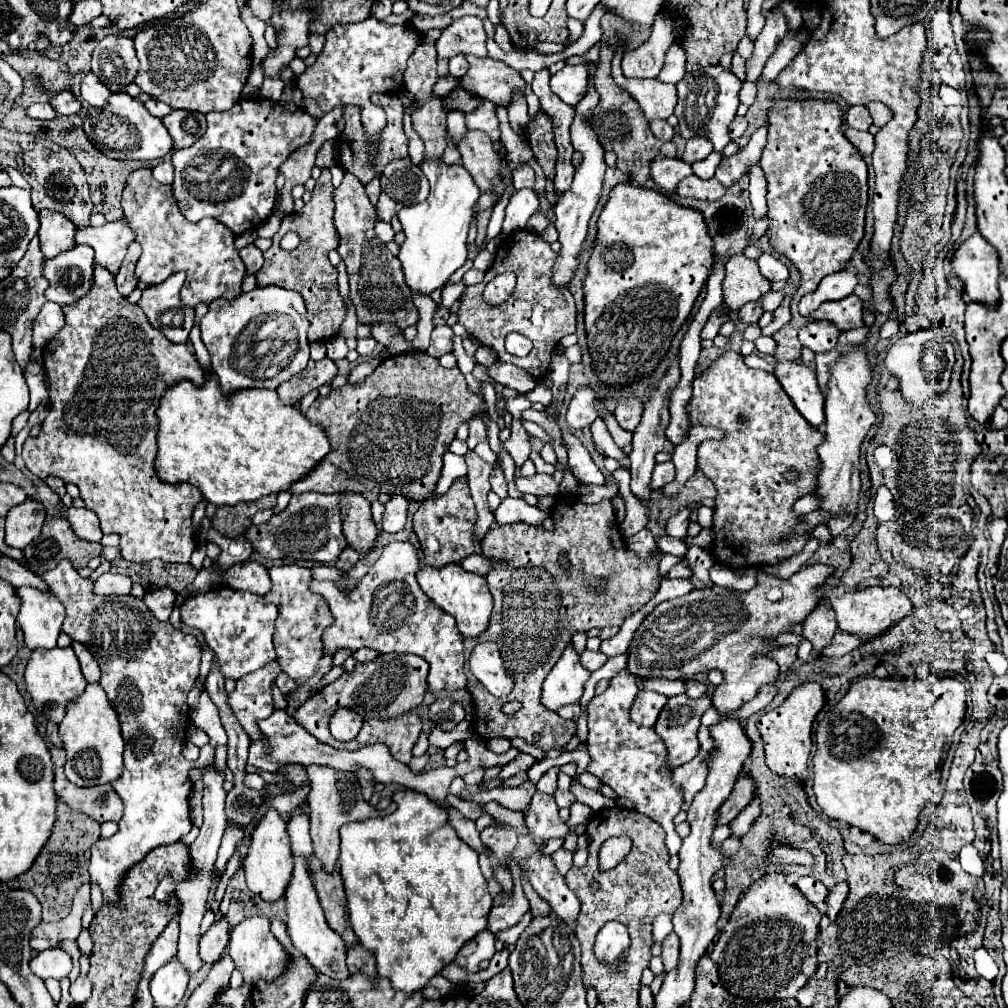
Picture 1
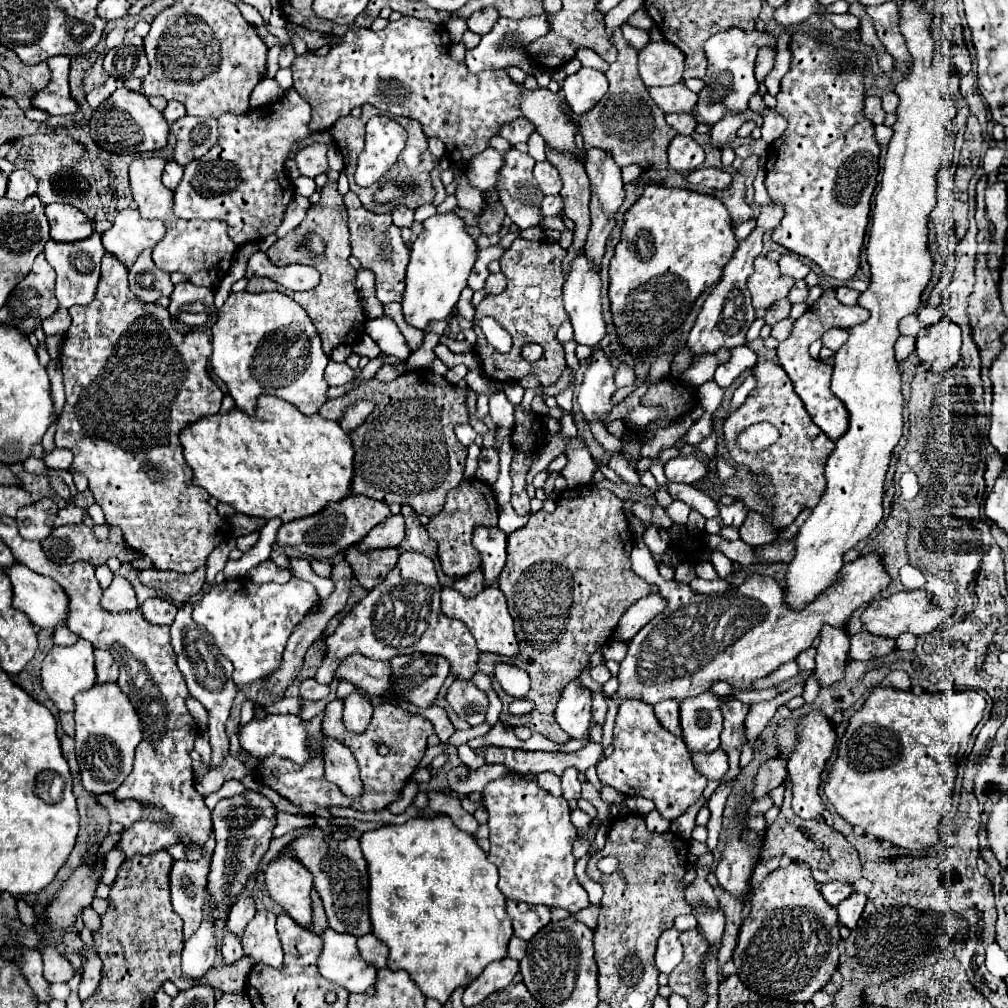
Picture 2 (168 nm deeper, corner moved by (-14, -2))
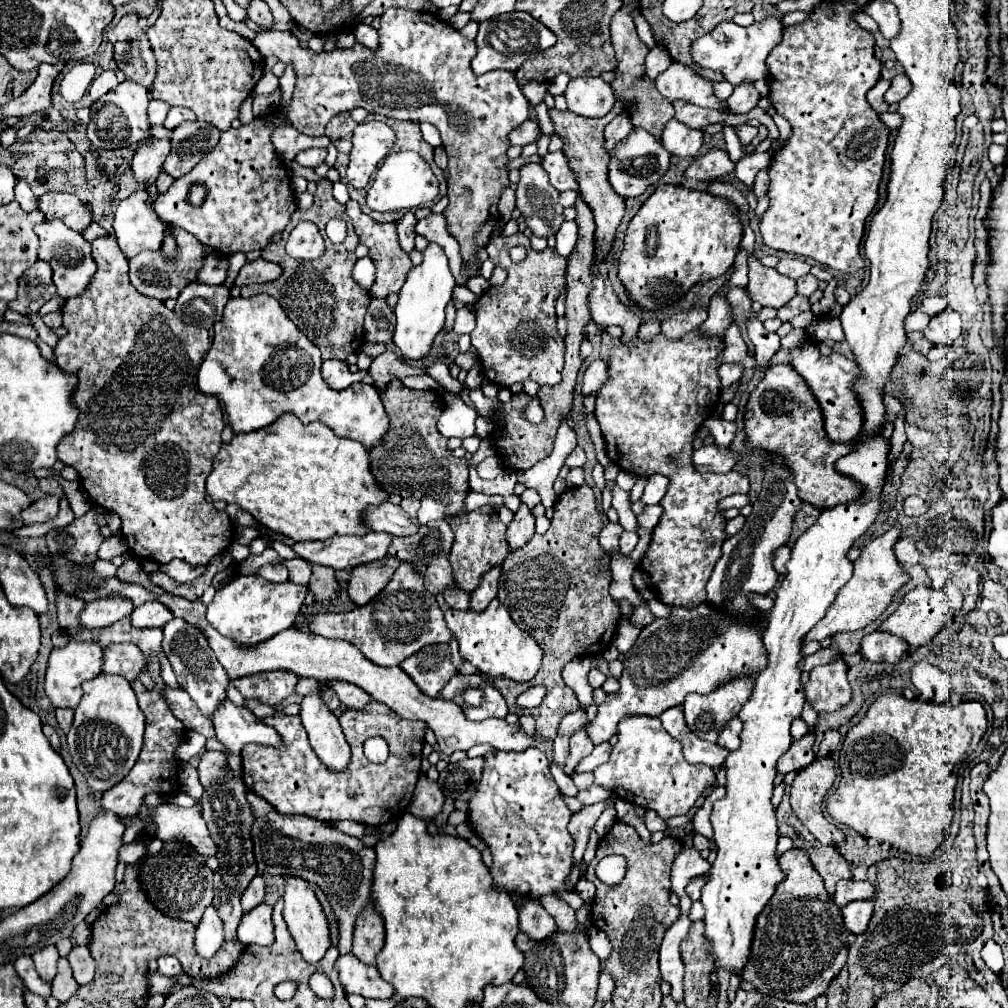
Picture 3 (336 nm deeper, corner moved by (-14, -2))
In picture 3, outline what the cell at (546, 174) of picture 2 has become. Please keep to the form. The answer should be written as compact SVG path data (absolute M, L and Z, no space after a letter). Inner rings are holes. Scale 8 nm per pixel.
M554 151L548 153L544 157L542 163L544 171L550 175L550 183L558 189L558 191L568 191L568 189L578 189L578 177L572 171L568 157L564 151Z

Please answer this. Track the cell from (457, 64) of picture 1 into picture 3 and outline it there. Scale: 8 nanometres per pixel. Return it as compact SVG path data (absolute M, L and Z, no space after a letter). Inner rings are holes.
M512 11L508 15L498 15L498 17L492 17L480 23L478 37L476 37L478 55L472 61L472 69L476 75L496 71L496 69L514 73L526 59L552 47L554 43L556 43L556 37L552 35L552 31L548 31L540 21L532 19L532 15L524 11Z

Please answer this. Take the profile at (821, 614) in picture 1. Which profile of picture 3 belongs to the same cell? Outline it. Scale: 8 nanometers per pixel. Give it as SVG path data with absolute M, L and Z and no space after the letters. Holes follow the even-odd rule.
M842 657L828 667L816 667L804 685L804 695L816 713L832 713L844 707L850 701L850 685Z

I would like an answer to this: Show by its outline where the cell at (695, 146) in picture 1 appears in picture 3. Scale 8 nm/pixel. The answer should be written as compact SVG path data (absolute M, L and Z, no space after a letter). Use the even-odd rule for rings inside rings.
M740 83L740 85L736 85L732 97L728 99L730 111L738 113L738 115L748 113L752 107L756 107L756 103L758 103L758 91L756 91L754 83Z

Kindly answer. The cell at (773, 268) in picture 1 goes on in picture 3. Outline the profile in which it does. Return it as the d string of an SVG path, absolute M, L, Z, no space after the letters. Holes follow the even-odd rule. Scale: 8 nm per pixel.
M780 259L776 265L776 271L790 279L798 279L810 271L810 263L804 259Z

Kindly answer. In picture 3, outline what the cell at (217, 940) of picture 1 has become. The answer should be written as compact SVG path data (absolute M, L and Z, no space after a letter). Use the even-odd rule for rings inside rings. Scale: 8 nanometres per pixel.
M256 875L242 895L242 907L244 907L244 911L250 911L252 907L260 905L262 901L264 901L264 877Z

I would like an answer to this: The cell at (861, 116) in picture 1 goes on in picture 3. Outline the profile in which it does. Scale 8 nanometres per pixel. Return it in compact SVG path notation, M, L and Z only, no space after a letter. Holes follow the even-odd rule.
M880 79L880 81L866 93L868 103L872 105L872 109L874 109L878 115L882 115L884 111L888 111L888 103L884 101L884 93L888 91L888 87L890 87L890 81L888 81L888 79Z

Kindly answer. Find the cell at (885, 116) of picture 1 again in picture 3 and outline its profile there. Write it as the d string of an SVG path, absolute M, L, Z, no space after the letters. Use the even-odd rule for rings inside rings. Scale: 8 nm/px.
M900 73L900 75L896 75L896 77L892 79L890 89L886 91L886 101L888 101L888 103L898 103L898 101L902 101L902 99L908 95L910 89L912 89L910 79L908 79L904 73Z

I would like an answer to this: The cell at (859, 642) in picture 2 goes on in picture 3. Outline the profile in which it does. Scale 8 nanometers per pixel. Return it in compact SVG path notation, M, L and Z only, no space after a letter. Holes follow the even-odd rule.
M874 631L862 639L860 655L868 661L884 661L884 663L898 663L902 655L908 651L908 643L894 637L892 633Z

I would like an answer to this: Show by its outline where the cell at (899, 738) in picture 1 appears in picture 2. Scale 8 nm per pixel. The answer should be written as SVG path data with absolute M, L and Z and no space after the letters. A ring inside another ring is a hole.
M874 687L868 695L868 699L864 701L862 709L856 711L850 717L850 723L838 743L838 757L830 767L828 773L828 781L824 785L824 793L828 797L828 801L832 803L832 807L836 809L836 813L848 821L850 825L858 825L862 827L866 833L878 837L878 839L886 839L892 845L904 847L904 849L928 849L930 845L938 843L938 825L940 819L944 815L944 811L950 809L950 801L952 801L952 787L954 787L954 779L956 779L956 757L958 753L965 753L965 748L970 742L974 727L980 723L982 719L982 711L984 711L984 697L978 691L954 691L954 693L914 693L914 691L900 691L894 687Z

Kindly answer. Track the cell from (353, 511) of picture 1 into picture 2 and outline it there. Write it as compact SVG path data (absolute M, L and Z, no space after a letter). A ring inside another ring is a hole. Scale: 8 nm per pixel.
M352 545L346 551L346 561L352 565L354 575L358 577L360 585L366 589L376 587L384 581L386 573L396 565L398 561L398 549L384 547L384 549L368 549L366 553L360 551L356 545Z

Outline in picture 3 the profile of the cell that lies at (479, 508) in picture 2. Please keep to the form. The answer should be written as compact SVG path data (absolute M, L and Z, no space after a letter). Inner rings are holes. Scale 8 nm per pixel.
M484 505L472 513L462 513L454 519L450 519L450 527L454 531L454 545L450 551L454 579L456 579L456 585L460 589L472 593L478 587L482 575L488 573L492 567L502 565L504 557L508 555L510 547L508 547L508 541L504 537L506 525L498 519L498 513L492 505Z

